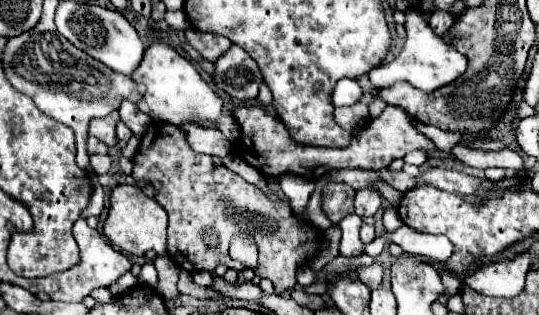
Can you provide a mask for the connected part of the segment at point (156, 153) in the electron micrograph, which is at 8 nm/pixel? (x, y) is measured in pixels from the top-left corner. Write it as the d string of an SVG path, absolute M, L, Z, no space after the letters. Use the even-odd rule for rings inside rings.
M152 121L146 129L146 133L142 135L140 141L140 149L134 155L134 171L132 177L136 181L142 179L150 179L154 189L158 191L158 203L166 209L168 213L168 255L176 261L176 265L180 269L186 269L190 273L194 271L214 271L214 267L218 267L220 263L228 265L228 267L240 267L236 265L236 261L232 261L232 257L228 255L228 247L230 241L236 233L248 233L250 237L256 239L258 245L258 267L256 273L260 277L266 277L274 283L276 293L282 291L290 291L296 285L296 273L300 271L300 267L310 265L316 255L322 251L324 247L324 233L322 229L318 229L316 225L304 221L302 217L298 217L296 213L292 213L292 209L286 203L272 203L256 185L246 183L242 177L238 177L236 173L232 173L228 167L224 165L214 165L212 155L204 155L204 153L196 153L192 151L192 147L188 145L188 137L186 133L172 125L172 123L160 123L160 121ZM206 233L214 233L218 237L218 245L206 245L204 243L204 235Z

